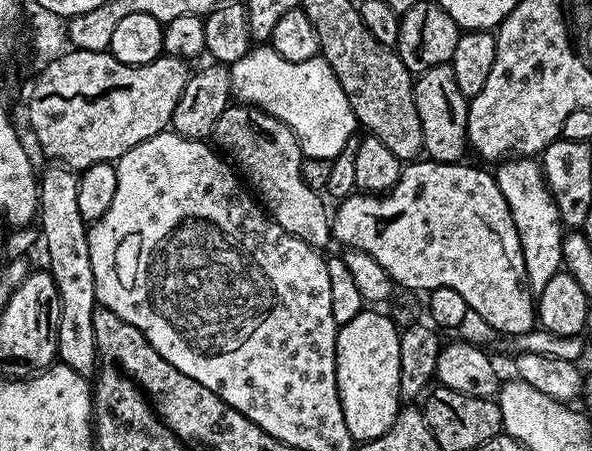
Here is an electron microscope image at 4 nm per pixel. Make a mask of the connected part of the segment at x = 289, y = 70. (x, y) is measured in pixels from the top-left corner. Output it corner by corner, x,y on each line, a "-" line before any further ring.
253,46
247,54
243,54
243,58
239,58
239,62
228,65
230,72
230,90
232,99
242,104
248,104
251,108
262,108
267,114
271,114
275,118
279,118
279,122
283,122
297,135
297,141
301,147
302,157
305,158
323,158
324,160
333,160
343,150
343,146
347,146
349,140
354,139
355,133
358,131
359,125
355,114
351,110
351,102
347,102
347,94
343,94
343,86
339,86
339,78
335,78
335,74
331,70
331,66
327,66
327,62
320,54
312,56
307,62
287,62
287,58
283,58
271,46

